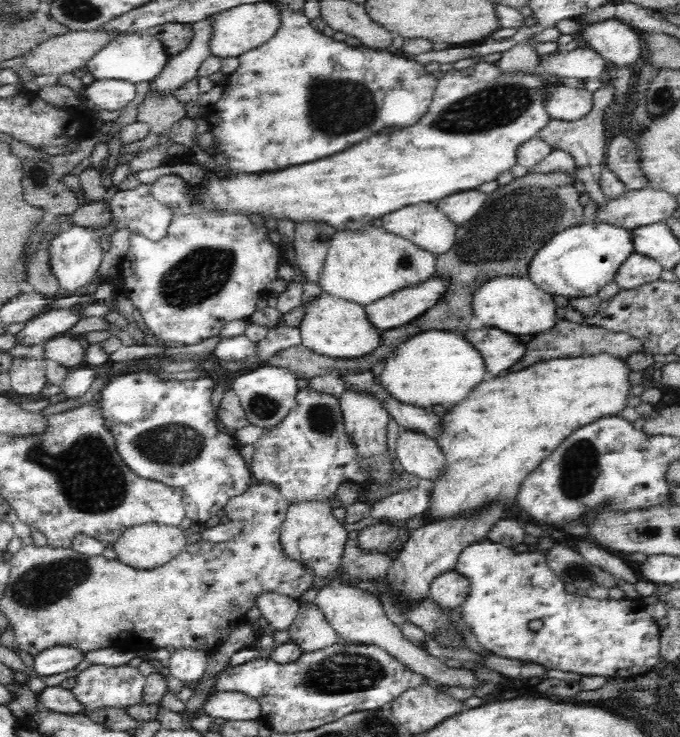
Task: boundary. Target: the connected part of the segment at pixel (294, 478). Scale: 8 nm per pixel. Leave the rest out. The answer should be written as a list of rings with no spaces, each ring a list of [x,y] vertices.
[[[306,387],[296,394],[295,402],[296,405],[276,426],[263,429],[260,438],[254,442],[253,463],[251,464],[253,478],[259,483],[272,482],[272,486],[278,488],[289,504],[320,497],[330,501],[336,498],[341,485],[349,481],[360,486],[367,485],[367,476],[359,470],[354,445],[352,445],[350,435],[346,434],[346,429],[344,429],[339,399]]]

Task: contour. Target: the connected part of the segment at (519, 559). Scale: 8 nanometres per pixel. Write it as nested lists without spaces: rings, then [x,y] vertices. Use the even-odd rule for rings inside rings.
[[[489,539],[479,541],[462,550],[454,571],[469,580],[466,600],[459,606],[462,623],[474,634],[477,642],[493,654],[516,658],[556,668],[564,672],[576,672],[581,676],[606,676],[631,678],[652,672],[660,666],[660,635],[656,621],[645,611],[645,603],[638,599],[596,599],[579,596],[564,590],[565,582],[550,569],[548,560],[540,552],[514,552]]]

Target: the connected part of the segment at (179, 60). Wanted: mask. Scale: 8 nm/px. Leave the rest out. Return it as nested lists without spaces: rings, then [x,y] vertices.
[[[215,16],[193,24],[193,38],[188,47],[169,58],[164,69],[149,84],[149,92],[173,94],[184,82],[196,79],[200,66],[211,56],[212,21]]]

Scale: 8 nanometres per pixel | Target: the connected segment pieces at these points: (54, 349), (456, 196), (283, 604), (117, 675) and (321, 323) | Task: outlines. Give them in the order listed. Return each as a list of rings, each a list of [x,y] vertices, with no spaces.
[[[70,334],[57,335],[45,341],[45,358],[53,360],[66,368],[72,369],[84,362],[85,350],[79,336]]]
[[[472,189],[451,194],[436,203],[438,210],[459,227],[480,212],[486,197],[486,193]]]
[[[273,592],[260,595],[255,605],[262,613],[262,617],[270,624],[270,632],[290,628],[299,610],[297,599]]]
[[[91,664],[76,675],[76,682],[71,688],[74,698],[83,706],[85,714],[90,714],[98,708],[126,708],[130,706],[142,706],[142,694],[146,684],[146,676],[138,667],[128,664],[122,666],[106,666],[103,664]]]
[[[322,290],[320,296],[305,306],[301,324],[301,344],[320,355],[335,359],[358,359],[376,351],[382,344],[382,332],[376,328],[361,304],[348,302]]]

